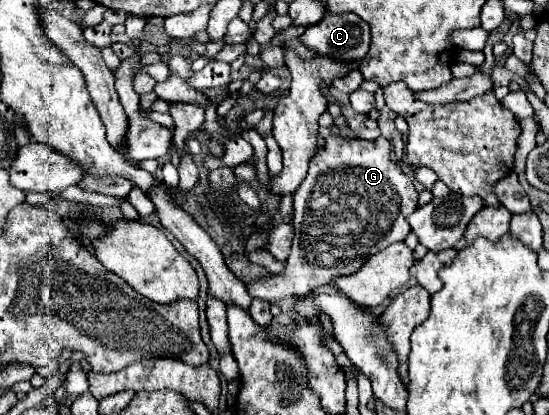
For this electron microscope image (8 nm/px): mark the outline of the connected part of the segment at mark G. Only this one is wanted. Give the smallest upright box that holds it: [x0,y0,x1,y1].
[246,136,418,304]

